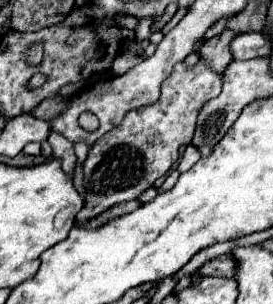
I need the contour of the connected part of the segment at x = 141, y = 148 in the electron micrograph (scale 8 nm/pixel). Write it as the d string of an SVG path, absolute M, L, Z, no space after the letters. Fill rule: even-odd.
M200 60L194 68L188 68L186 62L178 62L172 74L162 82L162 94L154 104L130 110L116 128L96 140L84 160L86 202L76 216L76 224L82 226L114 204L136 200L144 190L152 188L154 182L178 160L180 146L192 142L196 118L200 114L198 110L220 94L222 80L222 74L216 74L204 64L204 60Z

